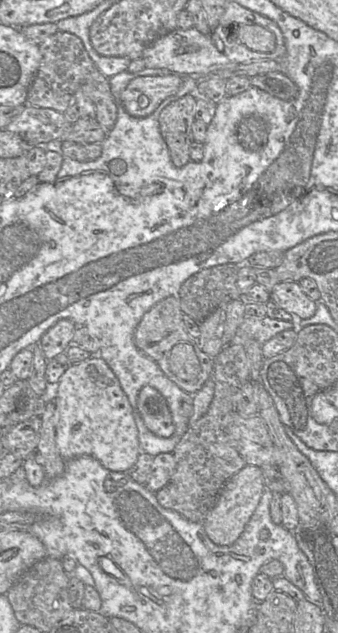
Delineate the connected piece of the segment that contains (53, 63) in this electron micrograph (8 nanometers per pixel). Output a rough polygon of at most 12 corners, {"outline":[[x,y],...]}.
{"outline":[[58,30],[38,46],[27,104],[64,113],[76,91],[107,132],[109,78],[82,40]]}

